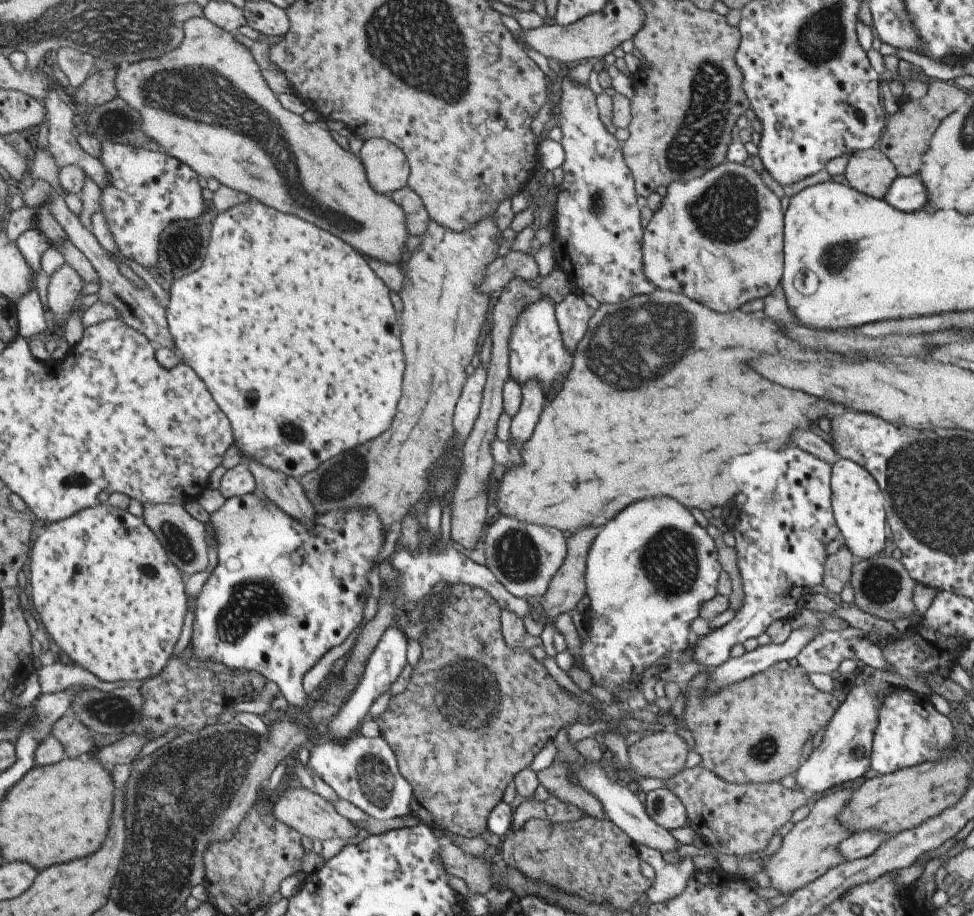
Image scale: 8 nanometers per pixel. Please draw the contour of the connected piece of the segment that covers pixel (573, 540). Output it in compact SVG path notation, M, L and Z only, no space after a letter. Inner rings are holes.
M582 526L580 530L571 532L566 538L566 546L568 552L562 566L557 570L557 573L552 577L550 586L546 589L546 594L543 594L540 599L541 609L546 614L546 619L556 620L557 616L562 613L571 613L576 609L576 606L584 596L586 596L586 559L592 542L596 540L596 535L599 529L596 526Z

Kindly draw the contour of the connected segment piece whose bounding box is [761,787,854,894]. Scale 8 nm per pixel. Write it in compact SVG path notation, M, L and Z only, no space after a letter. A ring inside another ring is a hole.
M838 787L834 792L828 792L822 796L812 806L808 816L795 823L792 830L783 837L782 846L774 854L766 856L762 860L761 871L768 874L770 886L774 890L778 890L782 894L791 894L795 890L814 882L826 874L830 868L846 862L846 858L842 858L842 854L838 852L840 850L838 846L844 840L848 840L854 834L854 830L842 826L842 822L838 822L838 814L846 808L852 794L854 794L854 789Z

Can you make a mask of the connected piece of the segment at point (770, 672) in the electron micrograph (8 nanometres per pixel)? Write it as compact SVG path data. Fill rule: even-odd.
M772 665L716 692L706 690L706 680L710 674L712 669L707 669L696 674L690 682L682 684L686 696L682 717L696 742L692 749L702 757L700 765L730 784L778 782L793 775L801 765L800 758L805 743L812 740L820 729L827 728L829 720L841 705L836 694L816 690L810 682L809 674L801 667L780 670L777 665Z

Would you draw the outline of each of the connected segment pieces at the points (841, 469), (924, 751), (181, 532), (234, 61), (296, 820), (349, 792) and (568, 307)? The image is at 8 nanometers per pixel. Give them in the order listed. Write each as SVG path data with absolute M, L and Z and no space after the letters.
M840 459L831 466L831 506L840 529L840 537L850 548L855 562L872 558L884 551L886 511L882 490L872 474L862 465Z
M907 688L890 690L880 704L878 726L874 730L870 764L874 772L885 775L895 770L913 767L942 758L954 742L955 730L947 715L942 714L930 700Z
M143 504L143 520L153 530L166 551L170 562L174 563L187 578L208 568L208 533L206 524L194 519L183 506L177 504Z
M192 17L184 25L184 38L182 39L182 46L163 54L160 58L141 60L137 63L119 66L118 74L116 75L116 90L118 90L118 97L122 98L130 108L134 108L141 120L141 128L146 134L150 136L156 144L160 145L166 154L178 158L180 162L184 162L195 170L198 175L204 178L216 178L221 185L229 186L230 188L246 192L256 201L266 204L266 206L275 208L284 214L296 214L302 220L312 222L314 226L336 234L338 238L342 238L344 242L353 246L362 255L378 260L384 264L396 265L399 262L406 260L409 253L406 248L408 244L408 228L406 228L406 212L402 210L402 206L398 206L390 195L380 194L372 188L368 178L365 176L365 168L359 156L353 154L350 150L342 148L332 138L330 131L326 128L320 128L317 123L306 122L301 115L294 114L290 110L280 105L277 96L272 92L266 80L261 75L260 68L256 64L256 60L252 58L252 52L240 44L232 32L226 32L214 22L210 22L206 17Z
M298 783L291 786L284 794L280 794L274 800L272 806L274 817L280 822L286 823L288 826L294 828L312 839L325 841L331 838L342 838L342 840L350 840L358 836L359 829L352 821L342 817L335 809L331 802L326 801L322 796L307 789Z
M359 731L343 742L320 742L309 754L308 771L320 776L338 798L348 800L369 817L385 821L411 812L412 785L402 778L396 755L381 734L372 738Z
M541 293L541 298L546 298L554 304L556 322L562 334L562 342L568 352L574 356L578 342L586 336L590 320L590 308L580 295L568 293L561 302L554 302L548 294Z

